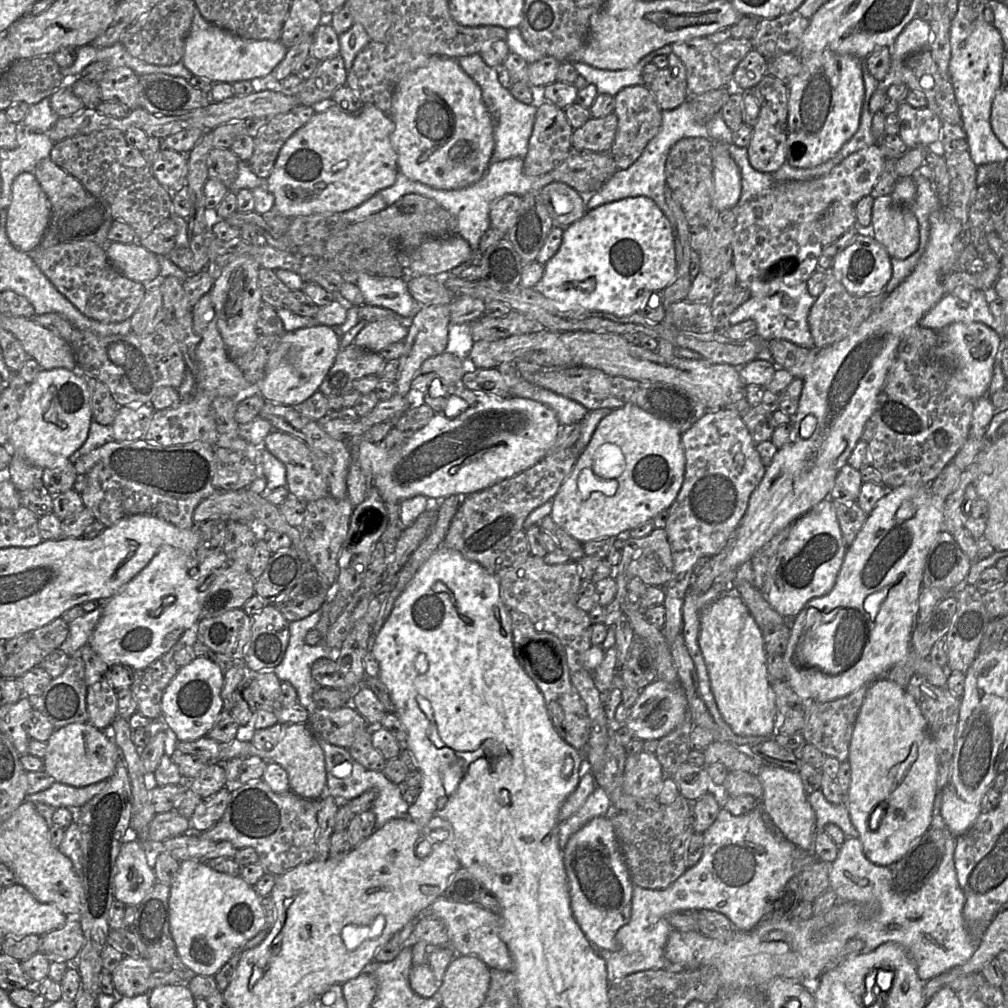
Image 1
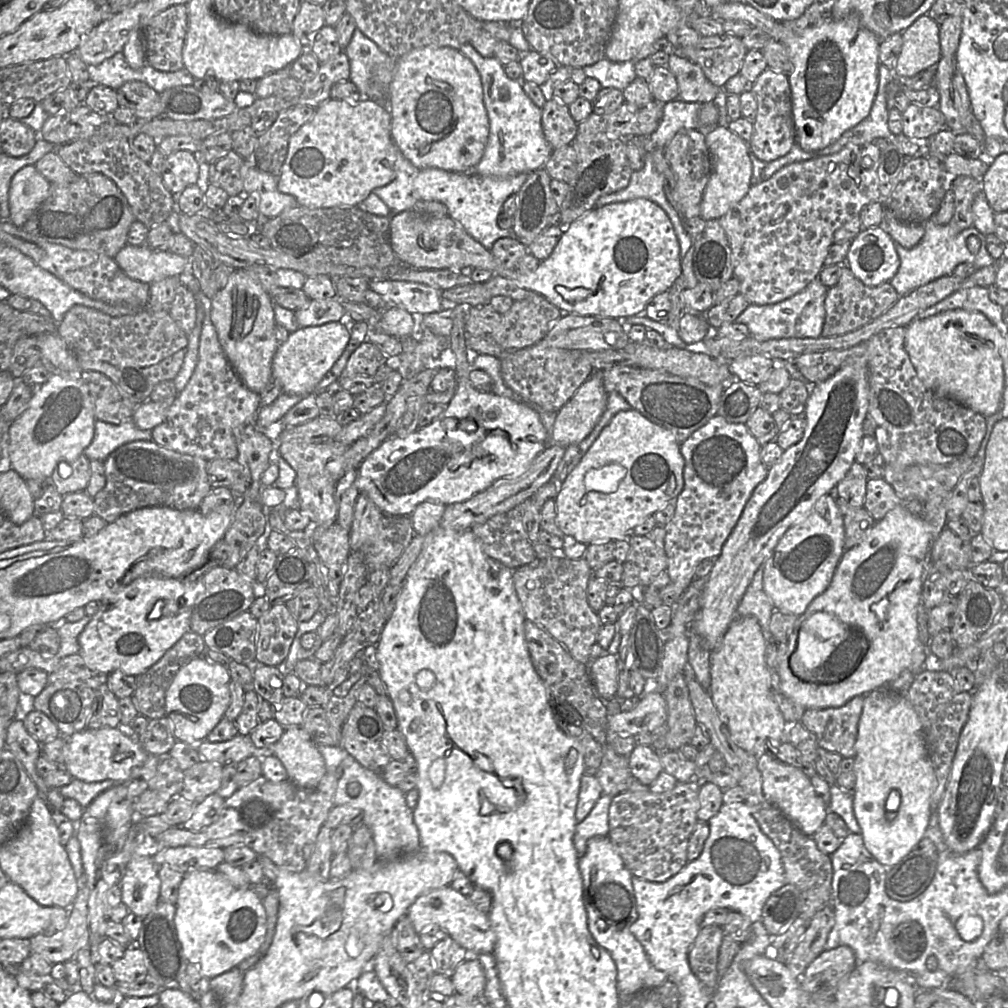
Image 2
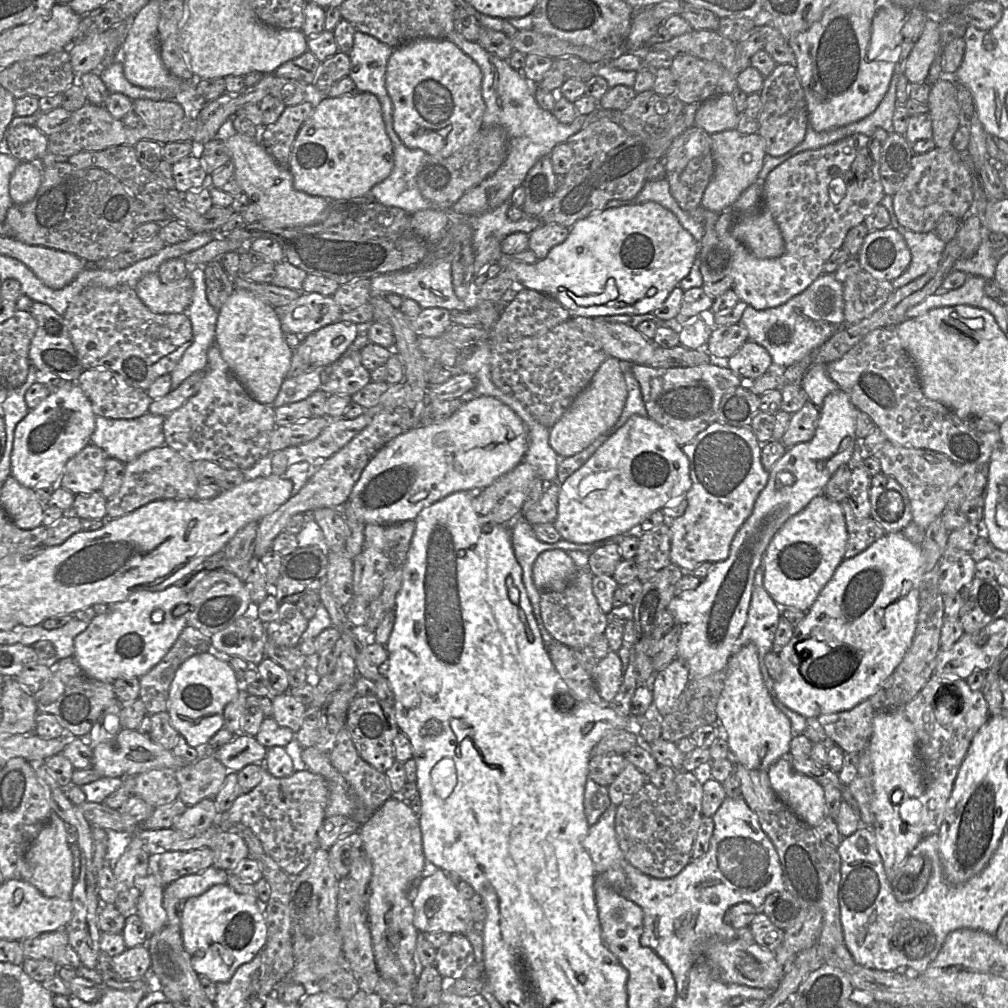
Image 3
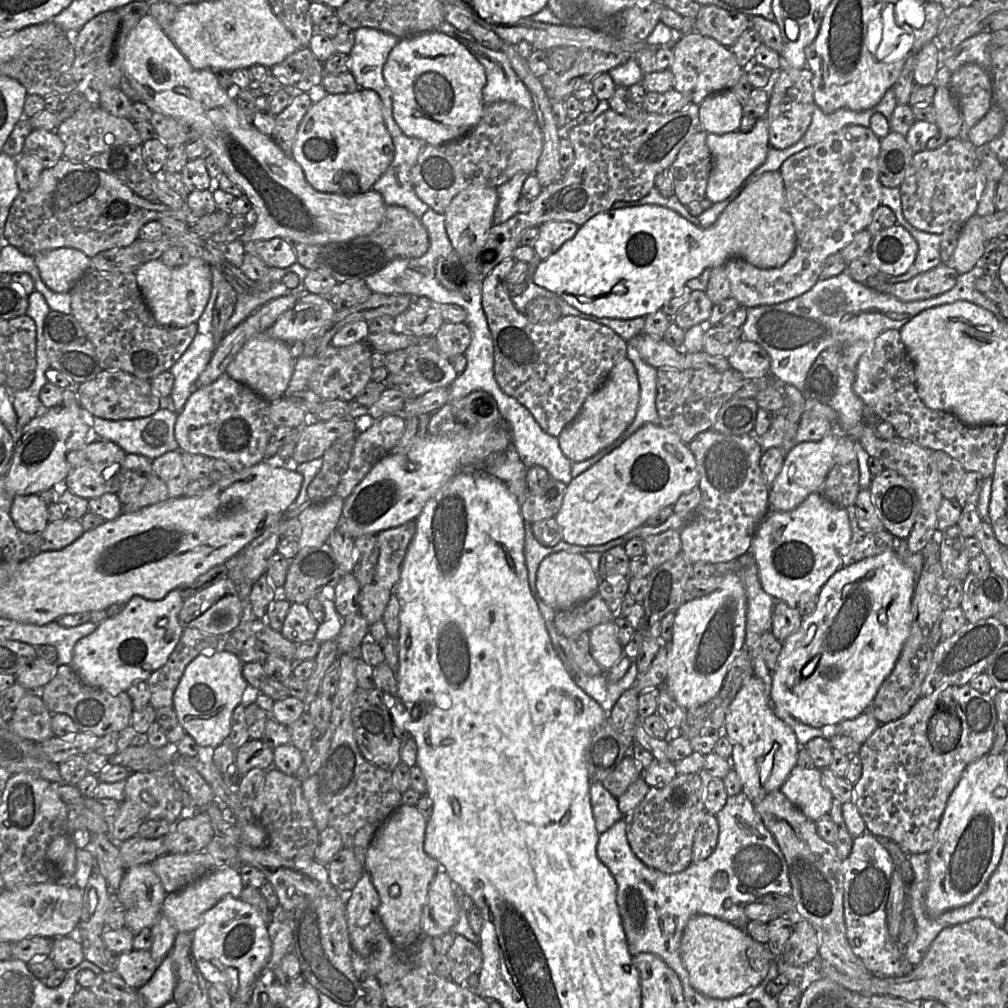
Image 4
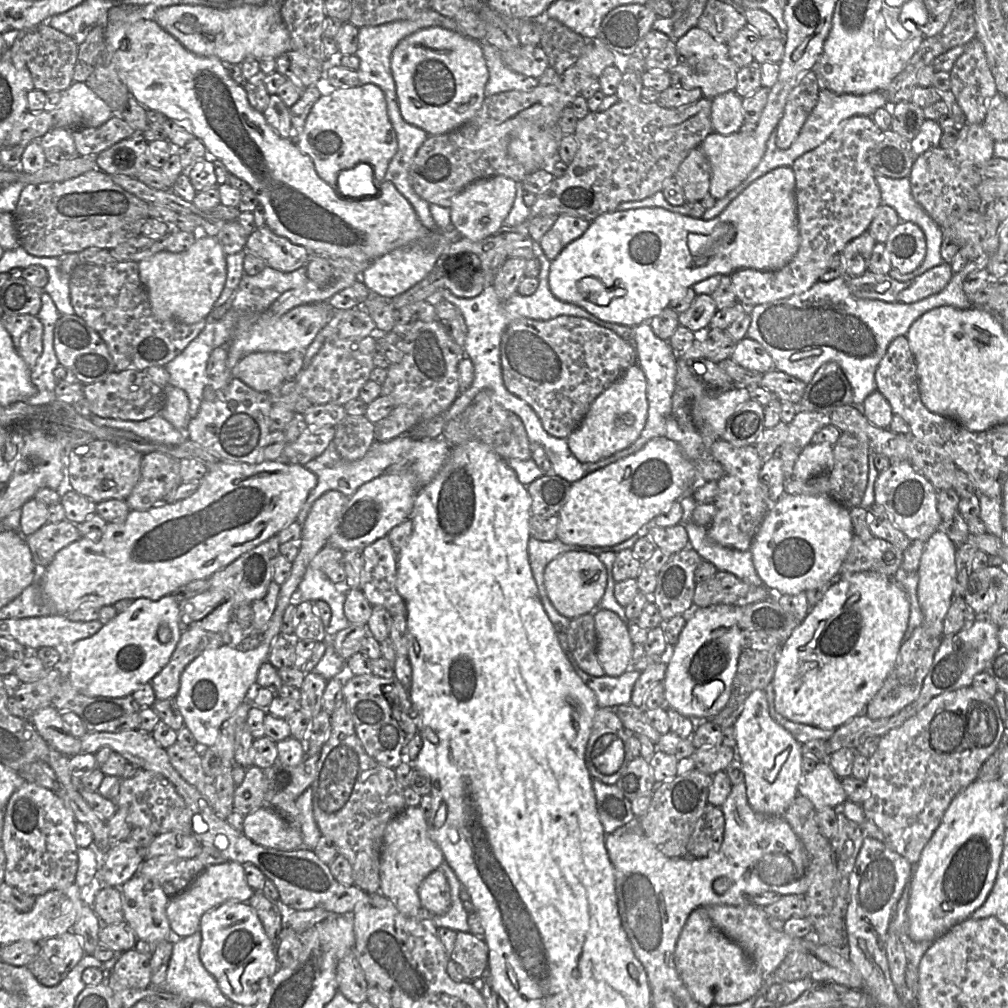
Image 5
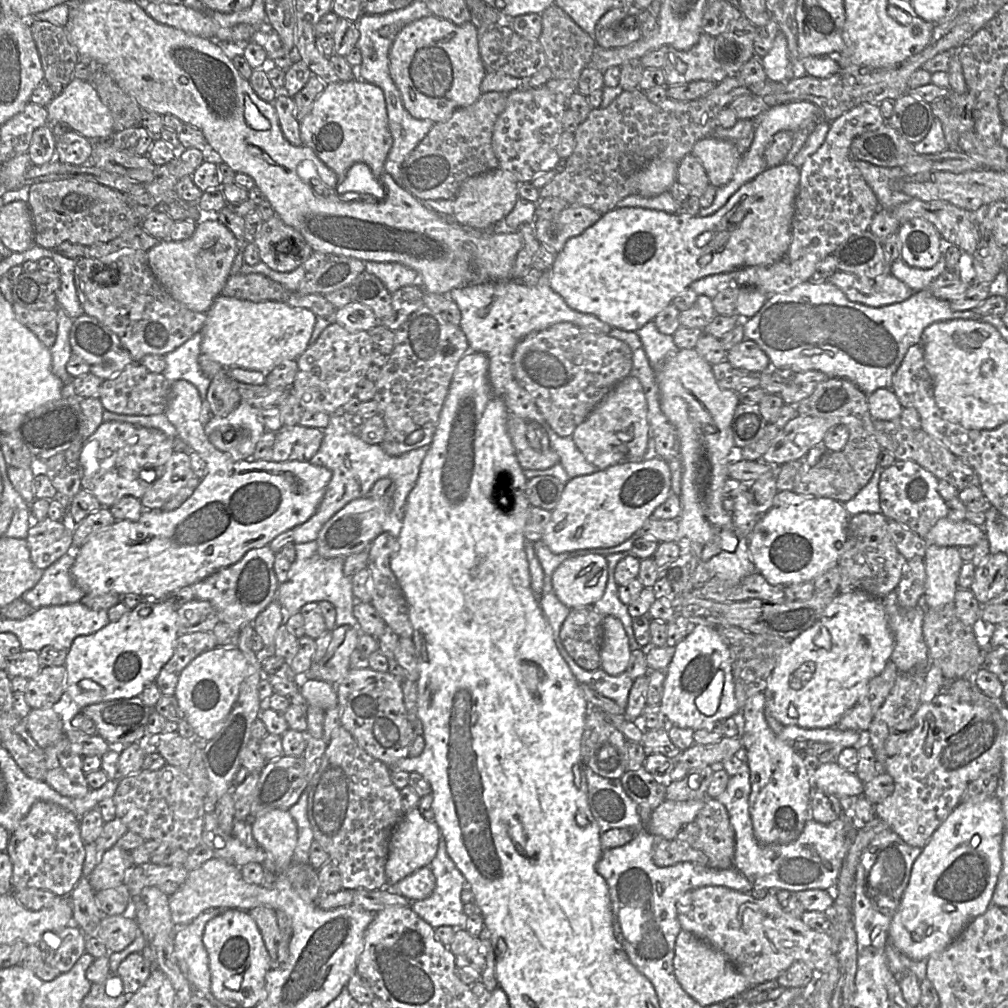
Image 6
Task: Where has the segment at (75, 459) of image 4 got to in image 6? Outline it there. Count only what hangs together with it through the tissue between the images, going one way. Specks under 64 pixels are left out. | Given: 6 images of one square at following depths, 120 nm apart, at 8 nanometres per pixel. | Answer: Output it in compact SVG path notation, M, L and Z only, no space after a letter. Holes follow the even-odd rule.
M103 421L97 430L85 440L80 463L83 469L82 489L94 495L103 507L110 508L125 496L141 499L162 476L165 465L175 452L175 438L167 436L164 432L142 427L121 421Z

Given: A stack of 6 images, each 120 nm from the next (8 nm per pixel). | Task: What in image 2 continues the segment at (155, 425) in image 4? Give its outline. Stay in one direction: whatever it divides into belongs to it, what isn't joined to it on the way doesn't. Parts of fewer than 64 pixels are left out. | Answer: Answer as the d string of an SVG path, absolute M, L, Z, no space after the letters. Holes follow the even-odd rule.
M96 419L93 439L83 455L89 460L104 462L120 446L134 441L150 441L151 437L150 430L137 428L131 420L114 425Z

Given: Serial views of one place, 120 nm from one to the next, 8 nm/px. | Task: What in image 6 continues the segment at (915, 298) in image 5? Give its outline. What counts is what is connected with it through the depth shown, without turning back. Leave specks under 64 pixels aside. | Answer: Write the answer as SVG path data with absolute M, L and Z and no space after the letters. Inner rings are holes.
M837 270L828 282L838 287L850 301L870 307L903 302L915 293L891 274L866 278Z

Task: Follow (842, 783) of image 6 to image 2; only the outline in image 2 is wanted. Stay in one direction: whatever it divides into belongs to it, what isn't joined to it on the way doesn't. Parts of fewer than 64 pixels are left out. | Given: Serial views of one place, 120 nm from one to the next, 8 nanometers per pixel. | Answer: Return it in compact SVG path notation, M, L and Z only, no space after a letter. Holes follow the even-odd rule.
M768 753L761 755L757 763L766 800L775 805L804 834L813 836L824 824L828 812L826 804L816 793L810 778L799 769L780 763Z

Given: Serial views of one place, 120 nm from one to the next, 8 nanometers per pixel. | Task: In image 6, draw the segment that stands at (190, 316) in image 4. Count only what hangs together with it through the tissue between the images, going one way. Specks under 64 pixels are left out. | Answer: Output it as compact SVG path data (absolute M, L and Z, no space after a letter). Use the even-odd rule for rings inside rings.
M217 215L203 216L197 221L194 234L183 241L161 240L156 246L148 251L149 266L168 293L178 302L195 312L206 313L214 303L215 299L222 293L228 278L234 259L240 249L240 242L234 234L223 225Z

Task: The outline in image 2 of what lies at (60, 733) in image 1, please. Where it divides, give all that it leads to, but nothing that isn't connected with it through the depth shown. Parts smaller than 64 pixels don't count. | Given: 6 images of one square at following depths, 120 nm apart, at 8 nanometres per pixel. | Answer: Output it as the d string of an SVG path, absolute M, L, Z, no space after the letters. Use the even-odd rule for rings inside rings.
M118 728L89 729L65 737L63 747L63 767L74 779L83 782L101 782L112 780L123 783L140 767L147 756L147 752L139 745L136 739L121 732Z

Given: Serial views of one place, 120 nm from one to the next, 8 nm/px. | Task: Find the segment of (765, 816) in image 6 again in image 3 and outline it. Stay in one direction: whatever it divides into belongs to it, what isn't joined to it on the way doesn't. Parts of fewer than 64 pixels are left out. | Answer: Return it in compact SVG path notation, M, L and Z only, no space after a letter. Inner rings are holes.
M754 644L737 647L731 655L725 685L717 702L717 715L727 733L730 758L734 763L768 771L772 764L790 755L794 736L791 721L774 705L767 691Z

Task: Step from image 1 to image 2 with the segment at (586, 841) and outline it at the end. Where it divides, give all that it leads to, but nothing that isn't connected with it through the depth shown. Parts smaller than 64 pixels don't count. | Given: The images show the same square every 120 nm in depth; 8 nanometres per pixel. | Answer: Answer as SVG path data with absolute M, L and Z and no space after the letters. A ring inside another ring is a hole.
M609 837L590 838L585 853L579 857L578 867L583 881L588 929L596 943L609 952L616 965L621 1003L643 990L662 985L667 980L666 974L652 965L641 943L630 932L630 926L638 917L632 874Z

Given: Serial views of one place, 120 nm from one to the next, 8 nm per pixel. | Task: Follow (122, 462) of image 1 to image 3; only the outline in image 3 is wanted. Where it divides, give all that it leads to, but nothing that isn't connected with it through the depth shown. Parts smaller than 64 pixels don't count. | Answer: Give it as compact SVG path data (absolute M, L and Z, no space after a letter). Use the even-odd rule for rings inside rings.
M166 445L148 450L134 460L125 464L121 487L112 499L106 502L106 518L116 519L127 515L138 508L156 500L188 500L195 499L199 486L193 470L192 462L187 457L177 453Z

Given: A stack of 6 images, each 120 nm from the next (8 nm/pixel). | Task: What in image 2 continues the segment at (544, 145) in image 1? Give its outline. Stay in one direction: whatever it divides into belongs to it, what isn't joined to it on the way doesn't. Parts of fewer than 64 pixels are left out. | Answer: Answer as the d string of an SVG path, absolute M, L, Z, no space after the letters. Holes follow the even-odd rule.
M554 98L547 100L542 107L542 128L544 136L553 150L571 145L577 135L578 123L569 112L569 106Z

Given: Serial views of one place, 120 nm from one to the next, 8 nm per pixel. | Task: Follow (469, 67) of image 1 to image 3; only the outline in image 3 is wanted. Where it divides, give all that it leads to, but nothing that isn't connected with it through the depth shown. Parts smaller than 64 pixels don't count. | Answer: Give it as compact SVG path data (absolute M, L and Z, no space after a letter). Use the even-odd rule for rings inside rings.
M457 31L449 34L447 39L470 56L480 67L483 74L482 97L486 104L483 126L499 125L508 134L507 156L500 168L492 176L466 192L453 206L451 224L455 220L468 219L472 215L490 212L504 202L510 201L514 190L523 185L528 171L544 156L550 155L552 149L583 128L582 115L577 115L569 124L563 124L536 101L534 88L522 71L513 69L507 60L488 52L479 43L471 42Z

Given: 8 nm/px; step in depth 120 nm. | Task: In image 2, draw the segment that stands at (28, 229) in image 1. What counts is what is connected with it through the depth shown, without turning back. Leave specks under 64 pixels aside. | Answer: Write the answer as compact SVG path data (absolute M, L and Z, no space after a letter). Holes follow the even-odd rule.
M27 165L13 176L9 190L10 221L22 227L51 193L51 184L36 169Z

